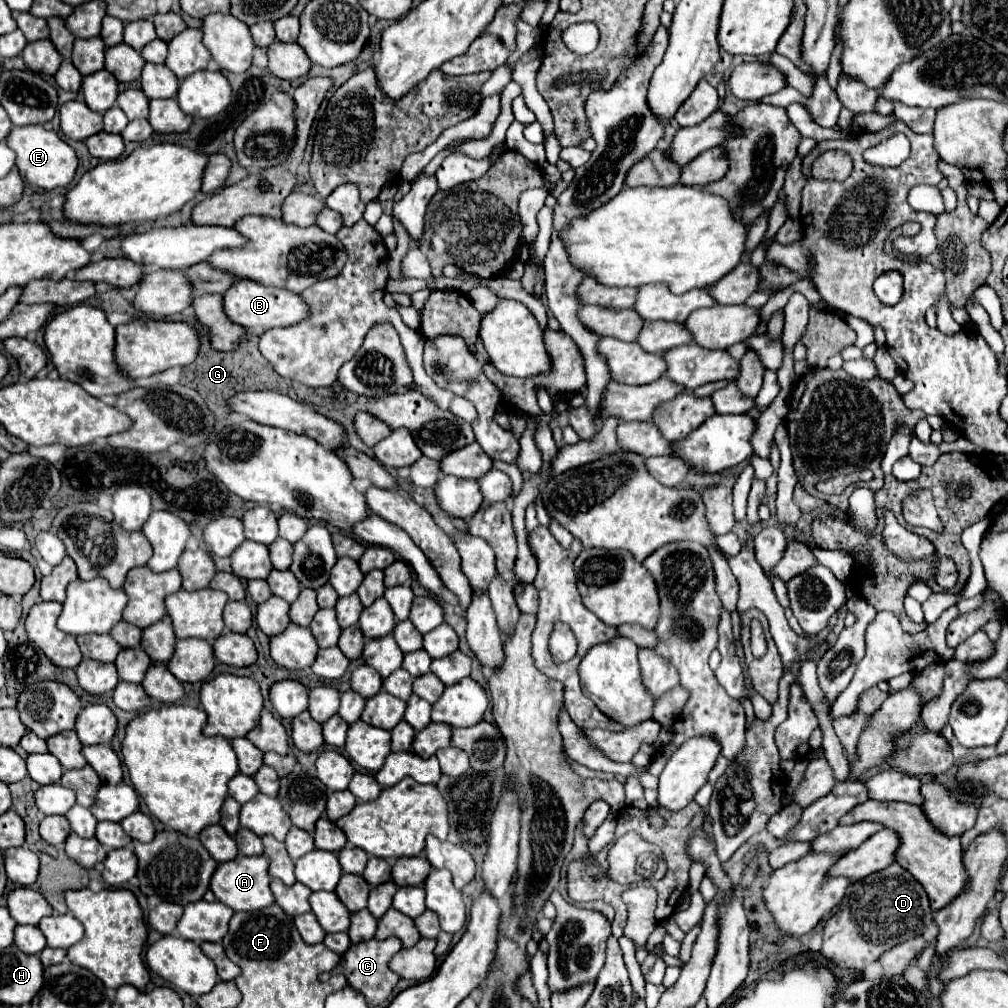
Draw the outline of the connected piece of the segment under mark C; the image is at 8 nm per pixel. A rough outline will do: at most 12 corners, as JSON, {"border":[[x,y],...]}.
{"border":[[398,937],[352,943],[334,973],[370,1007],[400,979],[388,969]]}

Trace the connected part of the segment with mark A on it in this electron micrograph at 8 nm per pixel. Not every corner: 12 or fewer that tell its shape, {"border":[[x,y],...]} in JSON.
{"border":[[268,857],[220,863],[210,889],[234,911],[274,903]]}

